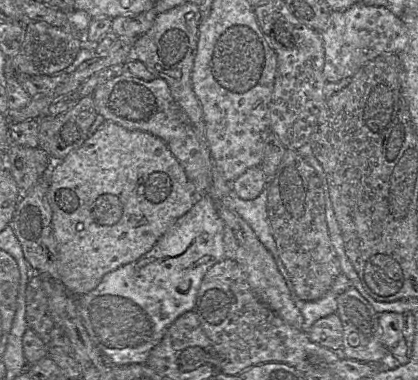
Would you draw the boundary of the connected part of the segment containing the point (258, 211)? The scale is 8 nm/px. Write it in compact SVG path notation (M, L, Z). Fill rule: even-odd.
M268 187L255 199L243 200L234 194L224 199L224 204L241 216L254 230L258 239L273 255L275 261L282 261L274 240L267 210Z

